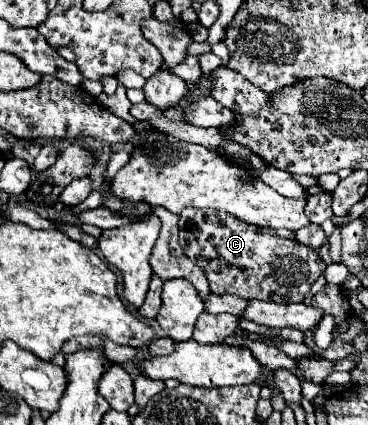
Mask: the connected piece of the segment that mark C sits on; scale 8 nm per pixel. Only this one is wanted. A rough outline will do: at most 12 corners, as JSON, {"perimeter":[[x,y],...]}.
{"perimeter":[[185,208],[211,292],[303,302],[327,268],[295,232]]}

